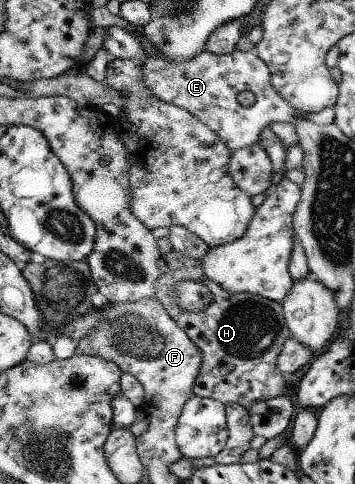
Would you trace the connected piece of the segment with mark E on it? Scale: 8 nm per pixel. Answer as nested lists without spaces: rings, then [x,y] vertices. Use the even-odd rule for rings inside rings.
[[[234,50],[229,54],[215,54],[202,51],[192,59],[178,63],[159,58],[149,59],[141,64],[142,85],[160,101],[184,108],[195,115],[202,123],[213,129],[233,150],[241,150],[259,141],[260,134],[265,127],[274,122],[286,122],[294,125],[297,122],[297,109],[292,107],[272,87],[268,66],[253,51]],[[242,91],[252,91],[255,101],[249,107],[238,102],[238,94]]]

